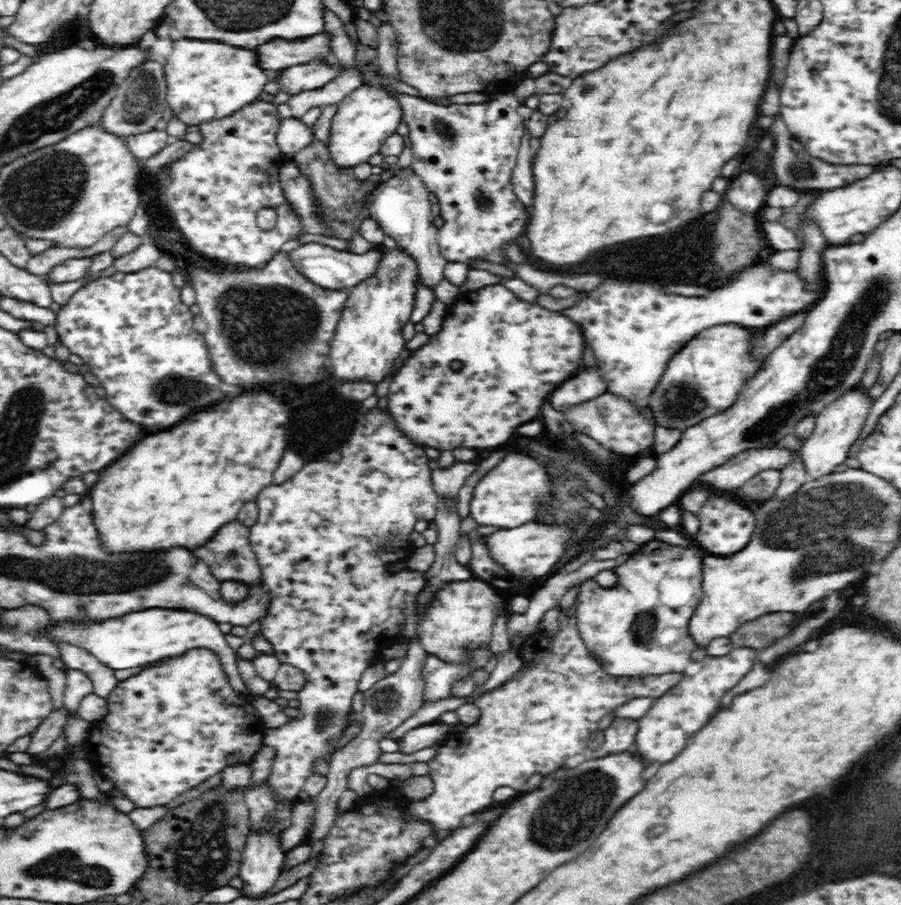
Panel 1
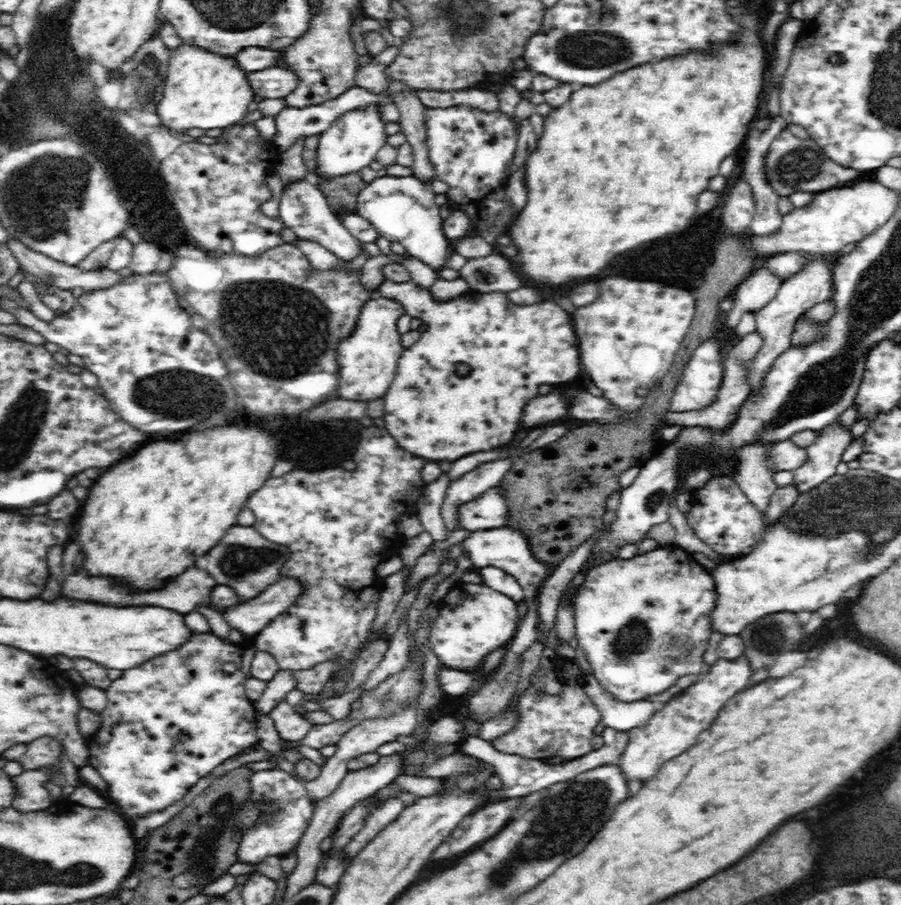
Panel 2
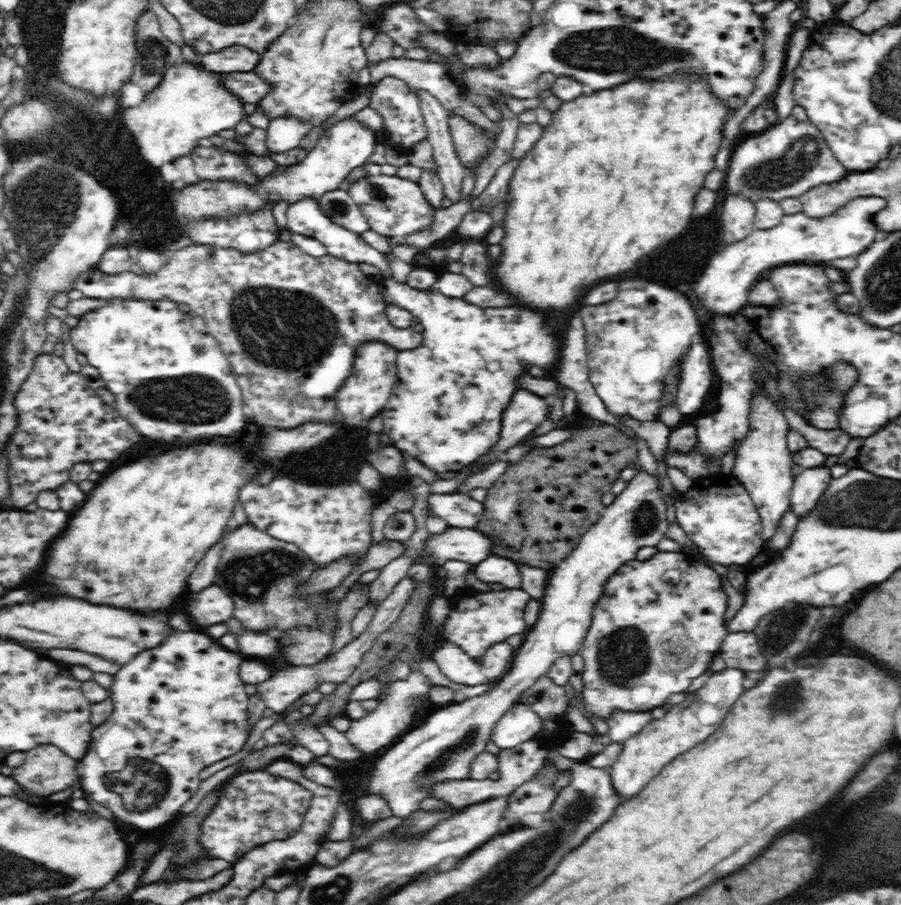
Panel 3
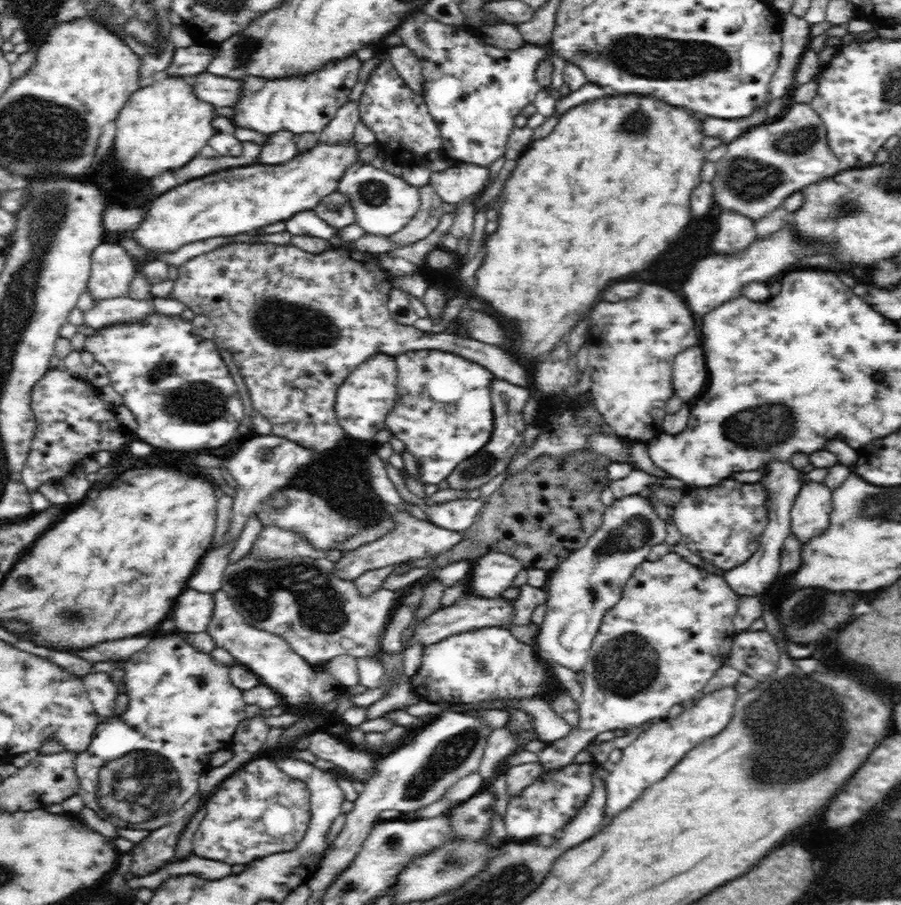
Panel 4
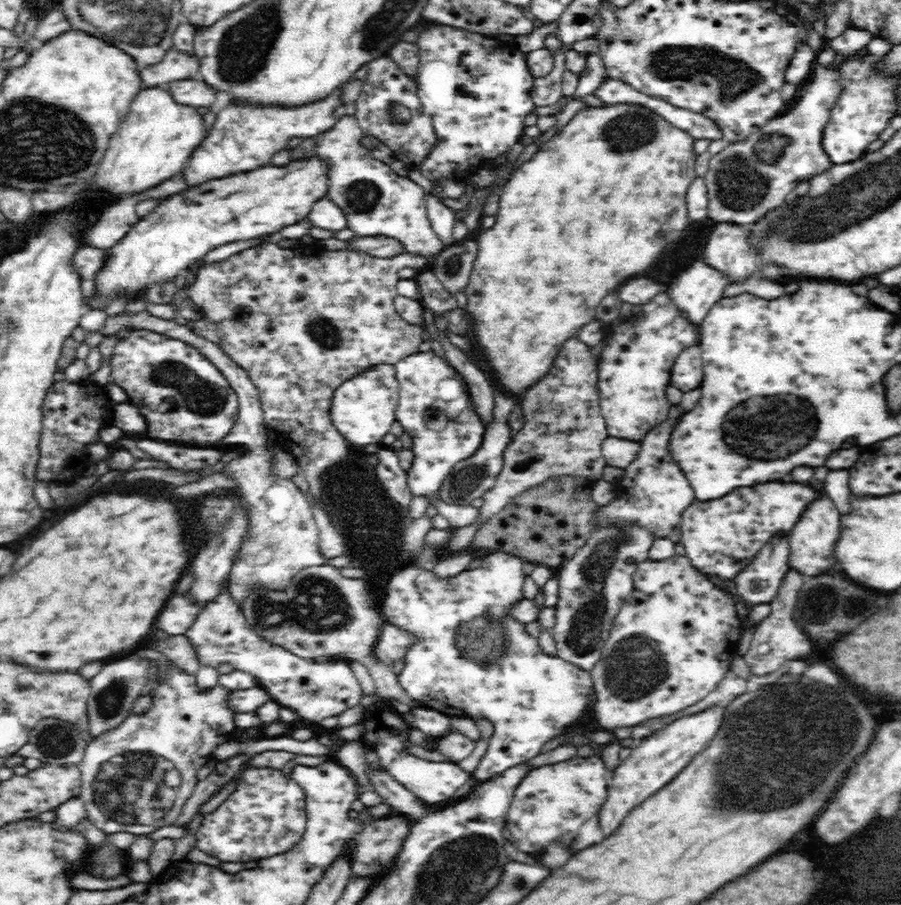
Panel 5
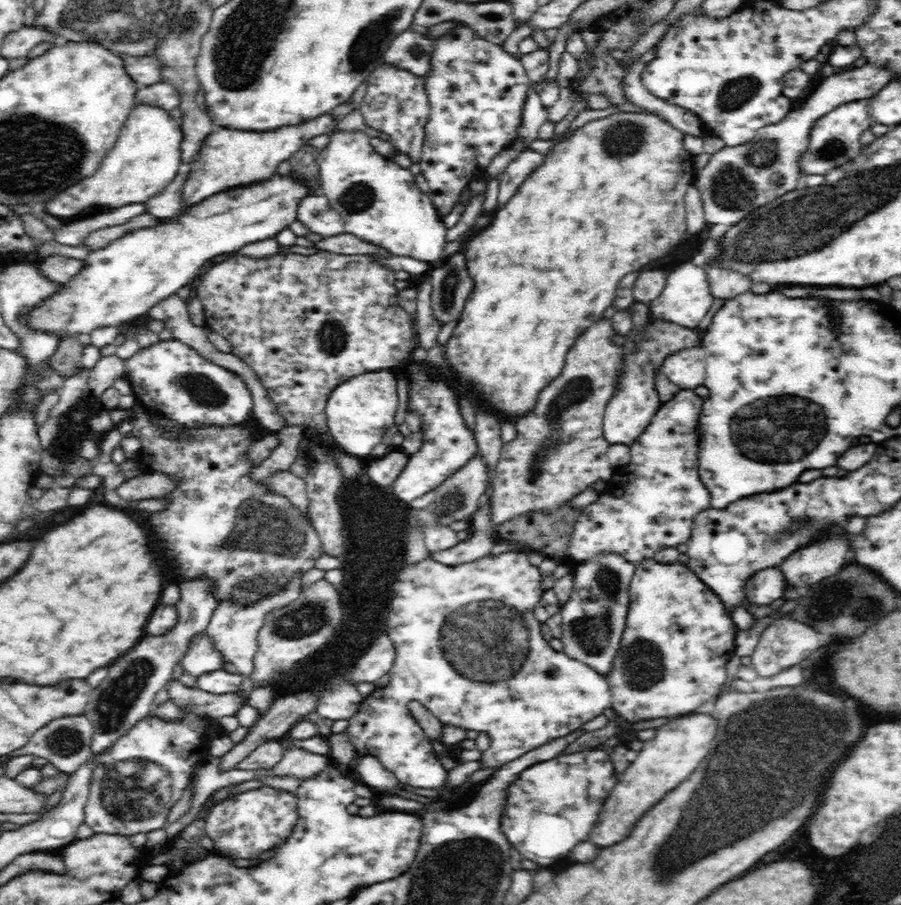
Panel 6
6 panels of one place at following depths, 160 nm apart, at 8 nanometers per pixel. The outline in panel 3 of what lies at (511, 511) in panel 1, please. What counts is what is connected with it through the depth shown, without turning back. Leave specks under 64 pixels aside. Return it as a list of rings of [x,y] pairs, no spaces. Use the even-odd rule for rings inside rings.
[[[462,492],[431,493],[427,502],[433,514],[444,519],[449,527],[476,529],[484,513],[484,503]]]

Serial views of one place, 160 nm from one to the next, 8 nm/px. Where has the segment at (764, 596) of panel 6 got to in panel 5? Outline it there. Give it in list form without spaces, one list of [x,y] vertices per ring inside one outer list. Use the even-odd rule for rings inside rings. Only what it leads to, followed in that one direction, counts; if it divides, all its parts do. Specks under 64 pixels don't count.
[[[776,538],[766,542],[750,564],[734,576],[736,594],[741,600],[736,603],[736,616],[742,622],[748,615],[748,605],[769,603],[776,592],[778,584],[784,578],[790,556],[789,538]],[[760,584],[760,586],[758,586]]]

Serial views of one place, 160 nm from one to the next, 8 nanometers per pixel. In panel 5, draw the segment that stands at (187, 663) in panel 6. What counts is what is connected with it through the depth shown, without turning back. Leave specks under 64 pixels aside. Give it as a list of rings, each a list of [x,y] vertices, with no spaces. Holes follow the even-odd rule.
[[[229,576],[222,580],[220,587],[220,594],[202,608],[200,616],[186,632],[202,665],[217,667],[226,662],[236,670],[251,674],[275,702],[293,710],[298,719],[310,723],[320,723],[328,716],[342,714],[360,705],[363,688],[346,663],[332,660],[318,664],[316,660],[299,658],[280,646],[272,645],[248,625],[239,604],[230,594]]]

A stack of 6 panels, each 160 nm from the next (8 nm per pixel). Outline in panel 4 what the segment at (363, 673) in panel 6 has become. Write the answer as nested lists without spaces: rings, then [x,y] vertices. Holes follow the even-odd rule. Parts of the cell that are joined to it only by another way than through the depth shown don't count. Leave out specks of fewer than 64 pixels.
[[[465,594],[464,597],[460,597],[453,605],[444,609],[440,608],[430,618],[422,619],[422,622],[416,626],[416,632],[411,636],[411,645],[415,643],[435,644],[449,636],[470,632],[470,630],[478,630],[484,628],[484,626],[506,626],[511,622],[515,614],[512,610],[512,600],[504,599],[501,596],[478,598]]]

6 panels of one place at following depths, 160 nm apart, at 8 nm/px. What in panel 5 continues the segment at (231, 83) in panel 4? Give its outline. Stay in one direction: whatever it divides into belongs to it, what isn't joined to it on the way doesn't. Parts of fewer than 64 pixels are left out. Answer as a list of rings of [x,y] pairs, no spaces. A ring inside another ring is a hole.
[[[200,77],[188,80],[177,80],[167,84],[173,100],[194,108],[201,106],[216,107],[218,94],[210,85],[202,82]]]

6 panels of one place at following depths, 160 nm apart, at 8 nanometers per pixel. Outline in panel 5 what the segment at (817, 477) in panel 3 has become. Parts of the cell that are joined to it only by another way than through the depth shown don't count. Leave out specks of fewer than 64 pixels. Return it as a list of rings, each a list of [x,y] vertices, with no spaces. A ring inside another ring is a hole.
[[[826,496],[814,500],[812,504],[806,506],[806,510],[801,514],[802,518],[799,518],[797,522],[794,522],[796,526],[793,526],[794,530],[790,532],[790,566],[796,568],[799,573],[804,576],[818,576],[818,574],[824,574],[826,570],[830,570],[834,566],[834,544],[840,536],[840,512],[836,510],[834,502]]]

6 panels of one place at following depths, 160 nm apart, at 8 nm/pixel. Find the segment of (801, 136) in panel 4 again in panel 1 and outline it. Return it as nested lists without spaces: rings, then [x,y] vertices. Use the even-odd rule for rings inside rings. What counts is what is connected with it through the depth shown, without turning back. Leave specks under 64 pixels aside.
[[[780,114],[774,117],[774,122],[771,124],[770,135],[776,140],[776,150],[773,150],[772,162],[774,162],[774,174],[778,178],[778,182],[782,186],[798,188],[799,192],[806,191],[825,191],[832,190],[832,188],[842,188],[842,186],[848,186],[855,180],[862,180],[869,174],[874,173],[878,166],[874,165],[836,165],[828,164],[828,162],[822,162],[818,158],[812,158],[810,154],[807,154],[804,150],[802,152],[792,152],[790,144],[792,144],[792,134],[788,130],[786,123]]]

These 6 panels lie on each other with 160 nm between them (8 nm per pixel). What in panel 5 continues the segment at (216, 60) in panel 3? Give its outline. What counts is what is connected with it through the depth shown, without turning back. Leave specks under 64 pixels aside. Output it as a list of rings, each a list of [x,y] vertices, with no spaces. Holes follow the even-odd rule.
[[[178,49],[170,50],[162,62],[154,66],[139,69],[142,84],[147,87],[161,87],[177,80],[188,80],[199,77],[199,58]]]

